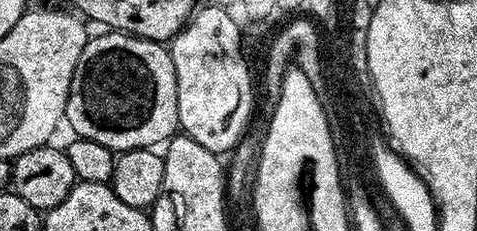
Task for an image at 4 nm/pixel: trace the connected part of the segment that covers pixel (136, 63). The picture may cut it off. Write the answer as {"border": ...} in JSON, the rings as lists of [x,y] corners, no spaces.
{"border":[[[111,30],[101,33],[89,39],[74,69],[67,126],[76,131],[73,133],[79,139],[102,142],[117,154],[131,148],[155,149],[163,145],[177,135],[180,126],[171,51],[158,40]]]}

